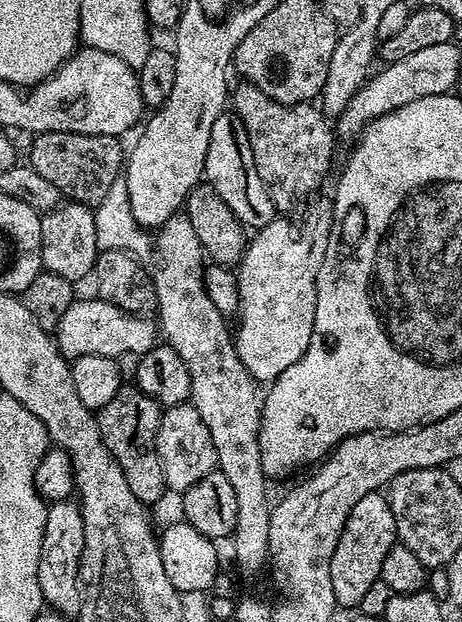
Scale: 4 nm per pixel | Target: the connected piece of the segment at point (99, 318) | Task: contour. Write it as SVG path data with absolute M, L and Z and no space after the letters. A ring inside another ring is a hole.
M99 298L91 299L73 299L71 306L56 324L54 341L65 358L86 354L102 354L113 358L125 358L124 356L139 358L156 347L158 328L147 315L132 316L110 302ZM148 320L151 320L152 324Z

